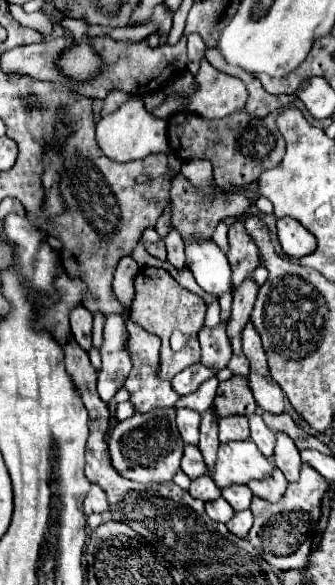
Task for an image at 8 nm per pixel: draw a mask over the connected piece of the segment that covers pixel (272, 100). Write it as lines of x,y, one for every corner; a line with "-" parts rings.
244,72
244,76
240,78
246,84
248,90
248,102
246,102
246,112
254,114
254,116
266,116
272,110
283,108
289,105
296,96
293,95
272,95
268,94
262,84
258,82
258,78
250,76
248,72

